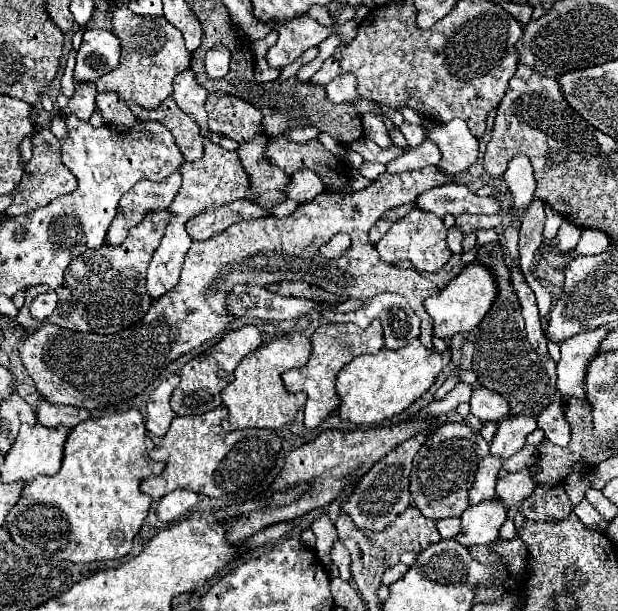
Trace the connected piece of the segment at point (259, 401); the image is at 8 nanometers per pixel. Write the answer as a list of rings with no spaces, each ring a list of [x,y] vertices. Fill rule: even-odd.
[[[287,335],[281,339],[273,339],[273,343],[261,345],[253,353],[249,353],[235,369],[235,379],[223,389],[223,405],[229,409],[227,419],[223,419],[225,431],[237,431],[247,427],[261,429],[279,429],[285,423],[293,421],[297,411],[305,405],[305,393],[289,393],[283,385],[281,375],[289,369],[303,367],[311,357],[311,339],[303,335]]]

